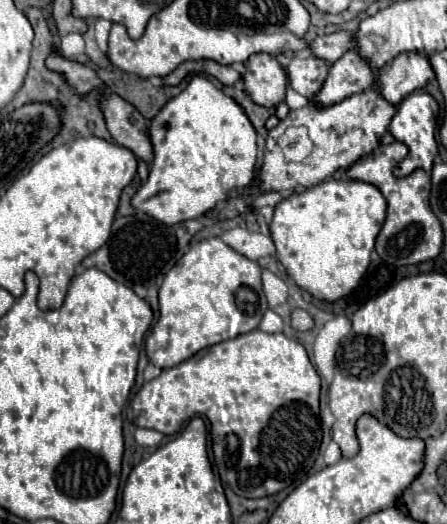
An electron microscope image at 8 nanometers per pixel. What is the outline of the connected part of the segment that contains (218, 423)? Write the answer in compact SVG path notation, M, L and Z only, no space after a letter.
M259 329L235 339L207 347L177 367L163 369L161 375L145 383L131 401L137 427L147 427L173 435L185 421L203 415L213 425L213 457L219 477L241 497L269 497L291 483L307 479L321 445L319 421L321 381L301 343L283 333L263 333Z

